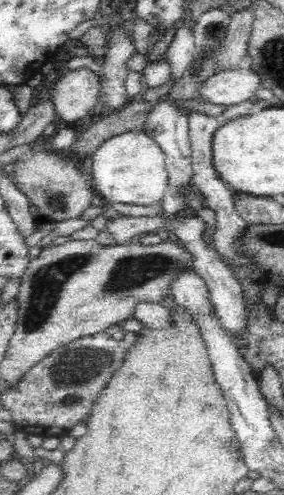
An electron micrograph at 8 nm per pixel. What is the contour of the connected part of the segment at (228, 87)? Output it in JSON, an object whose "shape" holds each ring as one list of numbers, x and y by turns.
{"shape":[[250,69,215,72,196,84,196,93,204,102,227,108,252,98,252,90,260,84,260,77]]}

